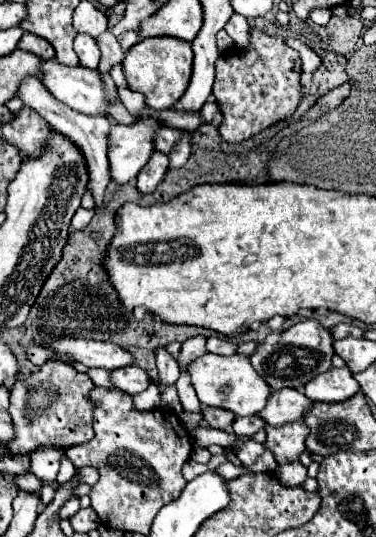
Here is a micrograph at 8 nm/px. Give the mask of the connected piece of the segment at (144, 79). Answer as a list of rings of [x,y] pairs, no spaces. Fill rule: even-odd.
[[[165,36],[137,42],[125,54],[125,60],[123,60],[123,72],[129,86],[137,92],[143,92],[145,104],[153,110],[167,110],[175,106],[175,102],[183,96],[183,92],[189,86],[191,68],[193,68],[191,44],[187,44],[187,40],[165,38]]]

